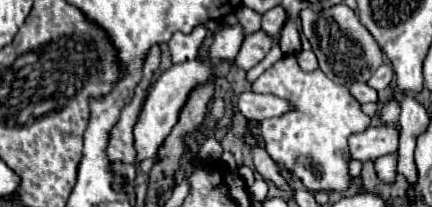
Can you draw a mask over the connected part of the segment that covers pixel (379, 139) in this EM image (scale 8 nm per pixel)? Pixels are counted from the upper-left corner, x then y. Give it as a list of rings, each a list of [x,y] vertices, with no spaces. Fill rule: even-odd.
[[[370,126],[348,138],[352,160],[374,160],[398,150],[398,132],[390,126]]]

